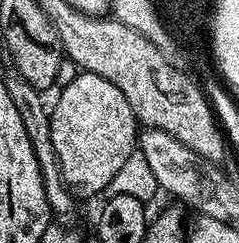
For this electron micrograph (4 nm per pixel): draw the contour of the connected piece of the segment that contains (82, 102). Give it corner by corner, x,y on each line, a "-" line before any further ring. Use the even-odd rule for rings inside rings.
79,72
75,80
71,80
71,84
60,87
59,93
61,95
58,96
57,103
51,106
49,128
51,144
55,144
55,156
59,160
61,179
74,198
97,198
103,194
107,184
111,183
127,158
138,149
137,117
131,112
131,104
127,104
127,96
123,96
123,92
119,92
119,88
111,84
111,80
103,80
103,76

